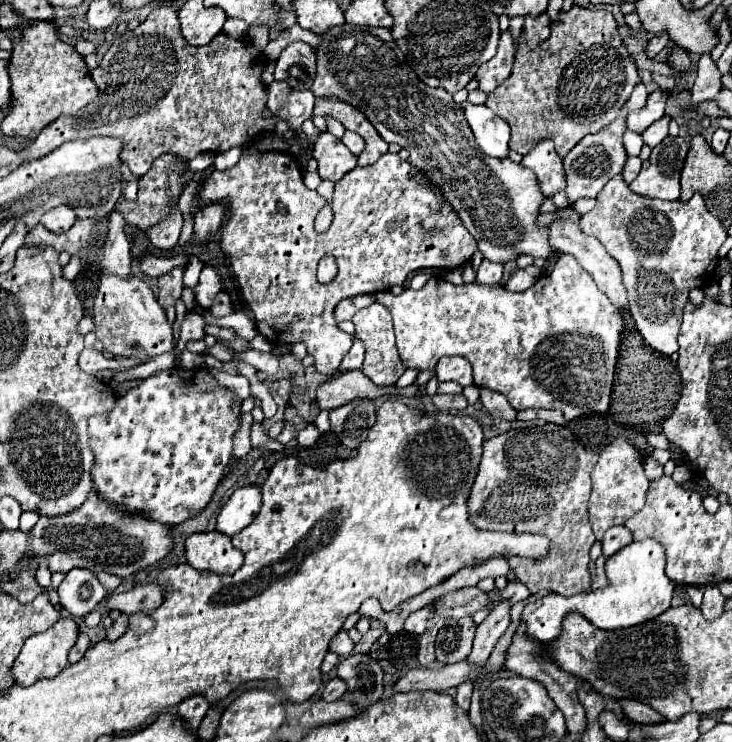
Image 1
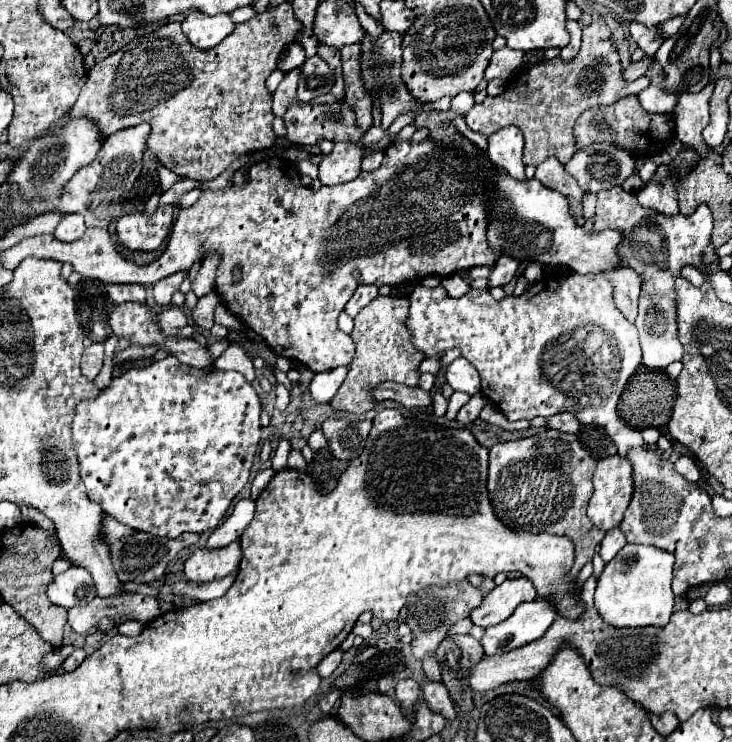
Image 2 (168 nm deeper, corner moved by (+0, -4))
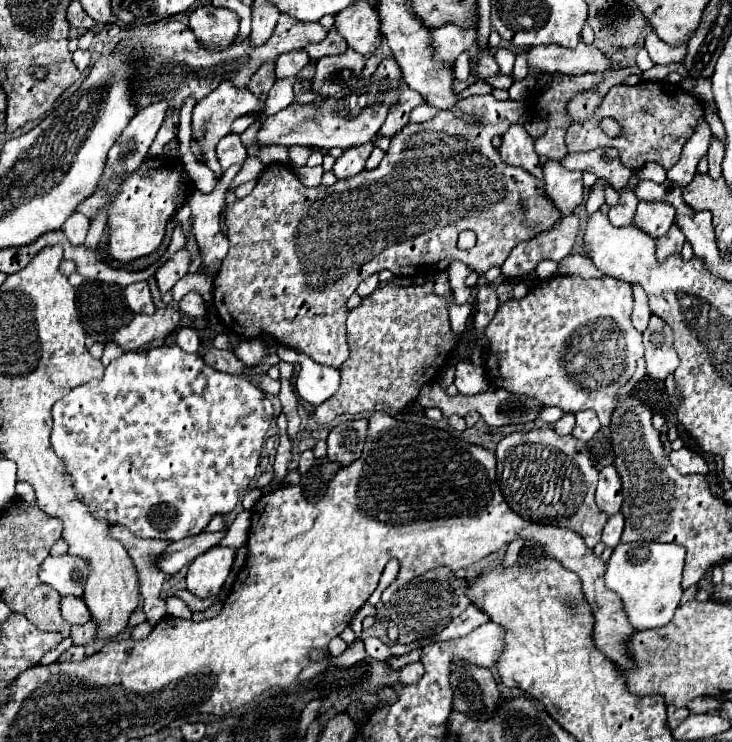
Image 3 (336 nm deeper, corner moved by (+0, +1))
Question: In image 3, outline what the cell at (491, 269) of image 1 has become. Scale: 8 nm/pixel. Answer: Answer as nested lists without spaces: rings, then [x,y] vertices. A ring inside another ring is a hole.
[[[575,213],[563,215],[549,231],[539,233],[539,237],[533,237],[529,241],[521,241],[501,265],[501,273],[507,279],[523,277],[531,273],[543,259],[561,261],[565,255],[571,253],[571,247],[575,245],[579,231],[581,231],[579,215]]]

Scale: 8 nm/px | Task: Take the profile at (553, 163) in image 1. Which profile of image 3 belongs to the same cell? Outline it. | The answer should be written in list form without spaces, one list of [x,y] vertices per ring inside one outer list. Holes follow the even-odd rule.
[[[547,161],[543,165],[543,183],[547,197],[565,215],[573,213],[583,201],[583,183],[579,171],[567,171],[559,161]]]

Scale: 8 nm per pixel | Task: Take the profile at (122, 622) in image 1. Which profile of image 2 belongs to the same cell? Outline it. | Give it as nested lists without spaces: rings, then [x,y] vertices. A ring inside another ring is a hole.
[[[123,622],[121,626],[117,626],[117,632],[123,636],[139,636],[143,630],[141,622]]]

